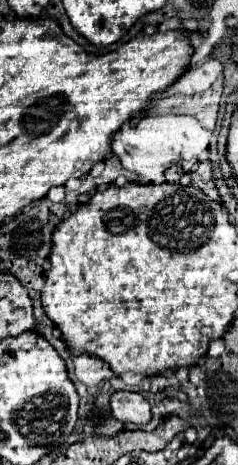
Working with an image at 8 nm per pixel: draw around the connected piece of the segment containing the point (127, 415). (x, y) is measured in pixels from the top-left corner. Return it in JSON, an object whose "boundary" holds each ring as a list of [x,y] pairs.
{"boundary":[[[115,392],[111,398],[111,412],[121,422],[147,424],[151,420],[149,402],[135,392]]]}

